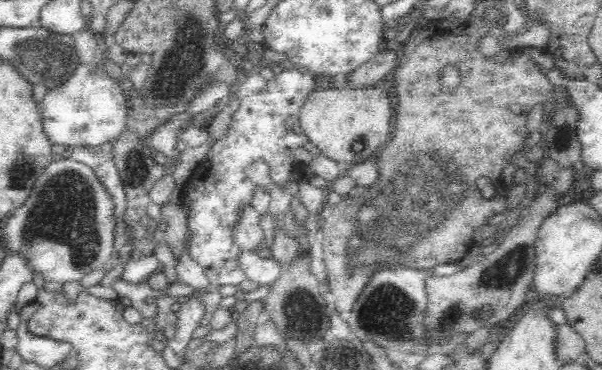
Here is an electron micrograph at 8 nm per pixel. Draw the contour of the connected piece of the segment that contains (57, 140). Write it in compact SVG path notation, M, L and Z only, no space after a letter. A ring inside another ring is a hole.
M79 61L72 74L65 78L65 81L61 81L59 85L53 85L53 87L47 89L41 105L43 127L52 143L65 147L112 142L116 137L119 137L119 133L125 125L127 105L123 89L117 81L111 79L103 65L91 65Z

